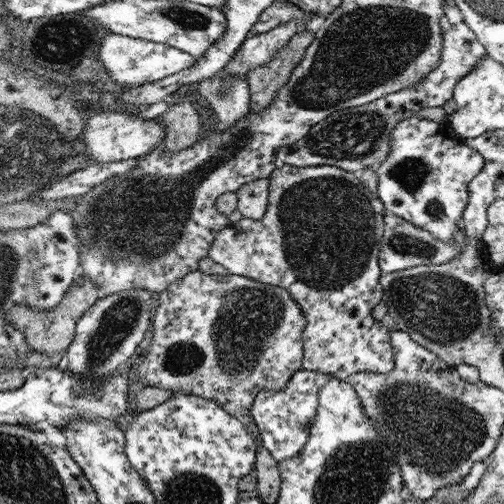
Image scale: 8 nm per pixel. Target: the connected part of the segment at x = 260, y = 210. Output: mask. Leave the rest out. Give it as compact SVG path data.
M263 178L247 182L235 190L237 209L243 218L260 220L269 203L269 179Z

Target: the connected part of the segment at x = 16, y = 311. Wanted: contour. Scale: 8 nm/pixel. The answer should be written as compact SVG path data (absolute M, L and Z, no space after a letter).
M76 277L71 286L66 289L66 294L60 300L60 304L54 306L52 310L36 312L34 308L16 304L8 312L8 319L14 325L14 329L18 329L26 335L26 342L32 350L40 352L40 354L44 353L51 362L56 363L66 356L67 348L76 334L78 320L81 320L82 315L86 314L101 298L102 291L99 291L99 286L92 279Z

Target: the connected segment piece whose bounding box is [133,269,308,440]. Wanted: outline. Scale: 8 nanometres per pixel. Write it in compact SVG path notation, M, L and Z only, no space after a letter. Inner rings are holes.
M200 269L194 272L185 274L182 278L175 280L168 285L160 296L158 296L158 306L154 307L156 314L153 314L153 338L150 344L150 351L147 357L142 360L140 366L133 370L133 373L139 375L142 380L139 384L144 386L156 387L159 390L172 392L172 396L176 394L194 395L208 400L213 400L215 403L222 405L226 412L239 418L243 423L242 426L246 428L246 432L252 436L254 440L260 438L260 430L256 426L253 417L251 416L251 406L253 405L256 395L262 390L283 391L287 385L288 380L292 378L294 372L298 372L302 368L302 360L304 360L304 352L302 348L302 332L306 328L306 316L302 313L302 307L298 306L298 302L290 297L290 293L281 286L272 286L271 284L264 284L245 276L238 276L233 274L206 274Z

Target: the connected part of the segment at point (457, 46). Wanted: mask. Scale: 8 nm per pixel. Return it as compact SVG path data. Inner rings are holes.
M464 21L450 26L443 24L441 33L443 45L440 62L429 76L426 75L413 87L386 94L365 105L330 114L322 122L312 125L308 134L298 142L277 148L275 161L279 165L287 164L293 167L337 166L342 170L357 173L365 168L376 167L386 160L391 151L391 132L394 132L396 125L417 116L424 108L442 107L447 100L453 98L456 83L473 71L477 62L487 55L482 43Z

